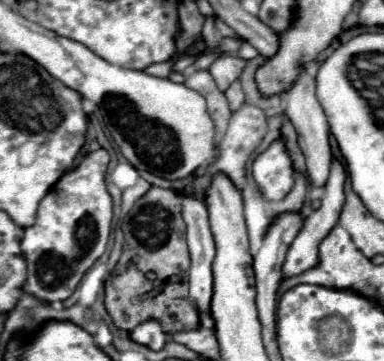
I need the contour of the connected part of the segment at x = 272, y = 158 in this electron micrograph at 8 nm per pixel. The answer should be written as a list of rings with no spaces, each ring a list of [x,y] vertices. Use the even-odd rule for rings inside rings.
[[[283,137],[275,139],[265,151],[261,151],[251,165],[251,175],[267,201],[281,201],[293,187],[293,161],[289,157]]]

